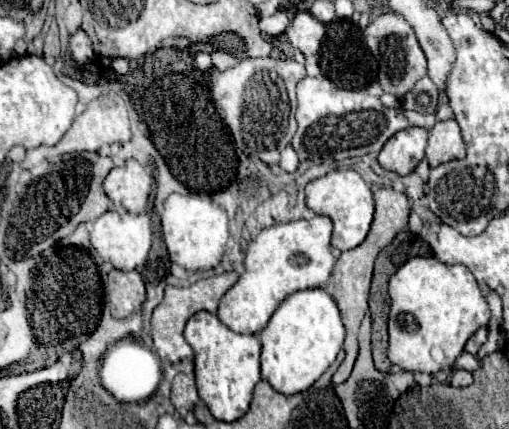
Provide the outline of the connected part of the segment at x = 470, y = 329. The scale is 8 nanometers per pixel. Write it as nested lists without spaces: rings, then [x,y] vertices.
[[[414,257],[404,263],[390,279],[390,299],[392,311],[388,319],[390,331],[390,347],[388,359],[404,371],[420,371],[428,375],[436,375],[438,371],[452,369],[454,361],[464,351],[466,341],[478,331],[478,327],[488,325],[490,311],[488,303],[478,287],[476,277],[464,265],[444,265],[434,257]]]

